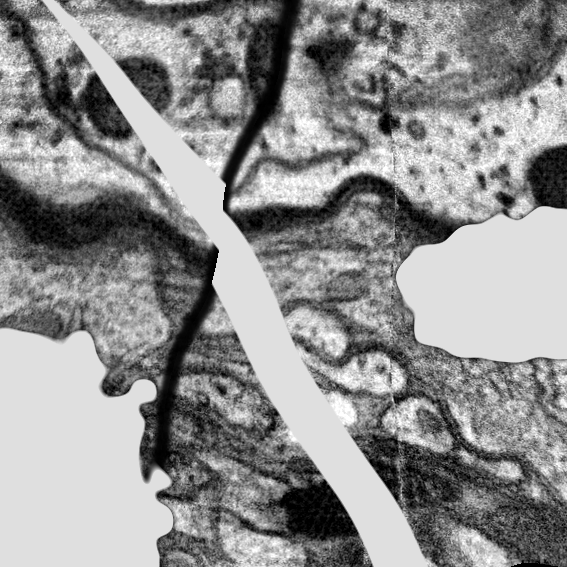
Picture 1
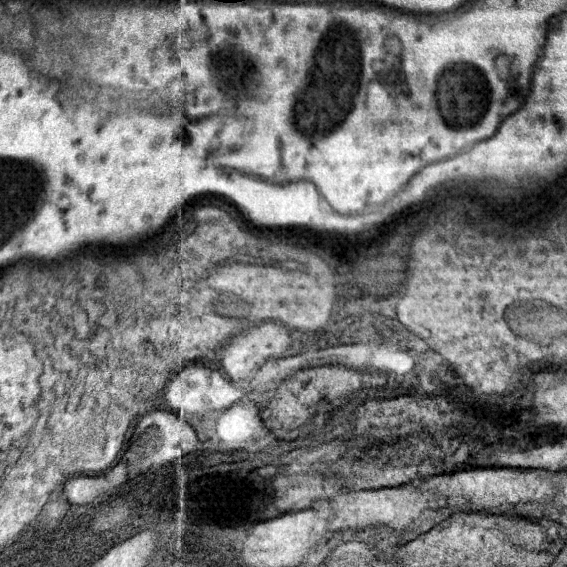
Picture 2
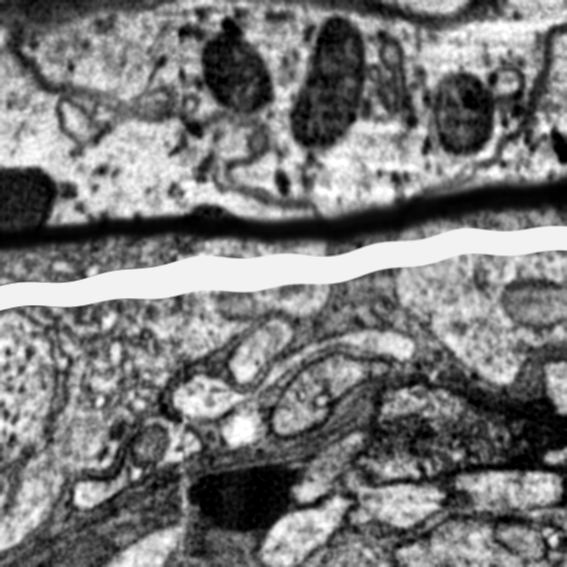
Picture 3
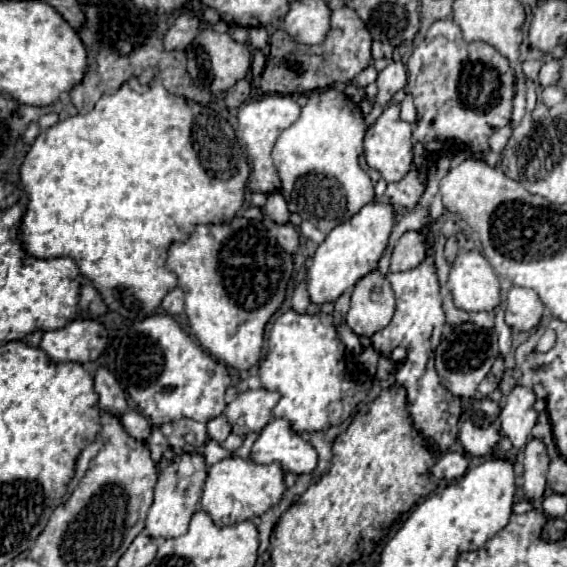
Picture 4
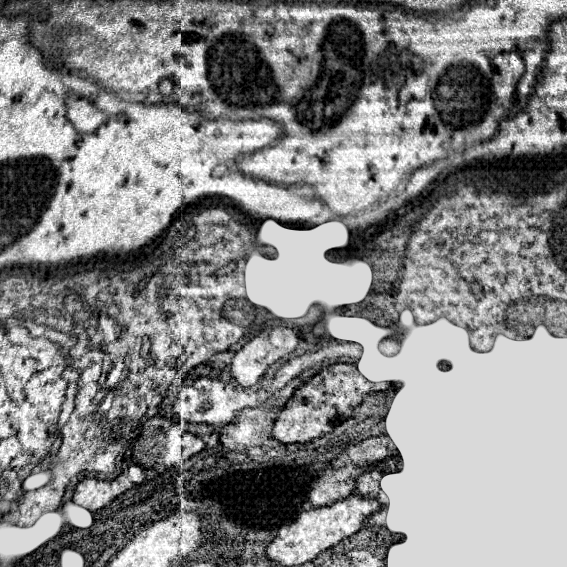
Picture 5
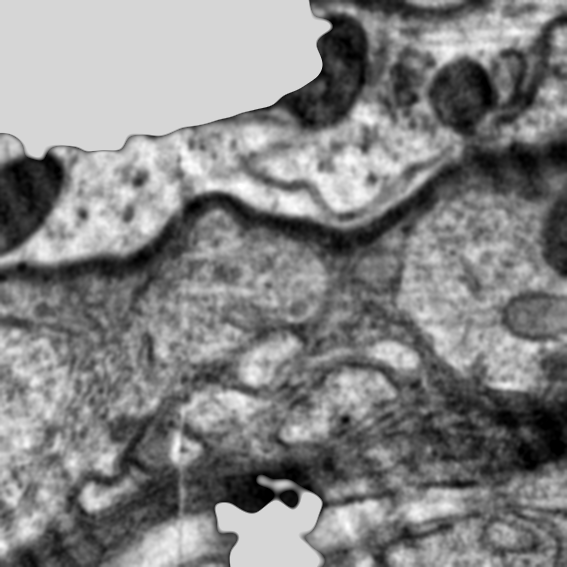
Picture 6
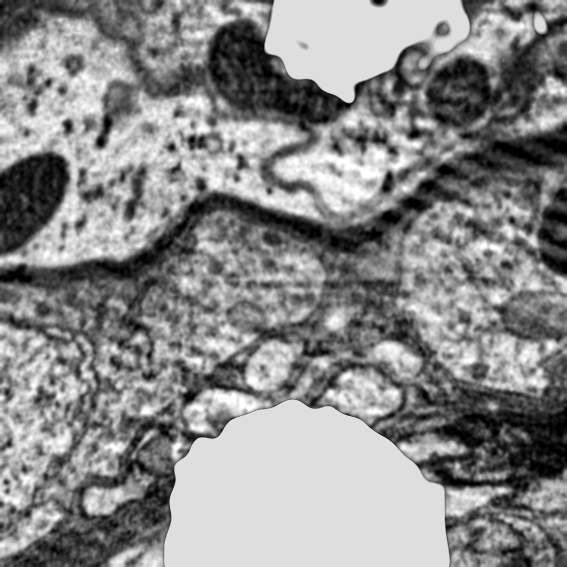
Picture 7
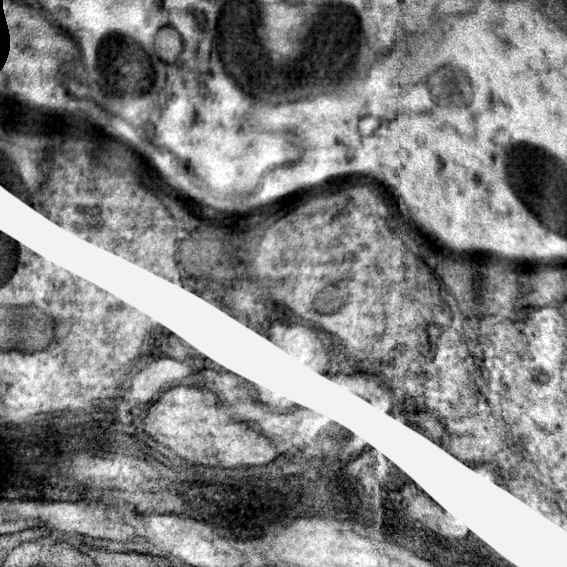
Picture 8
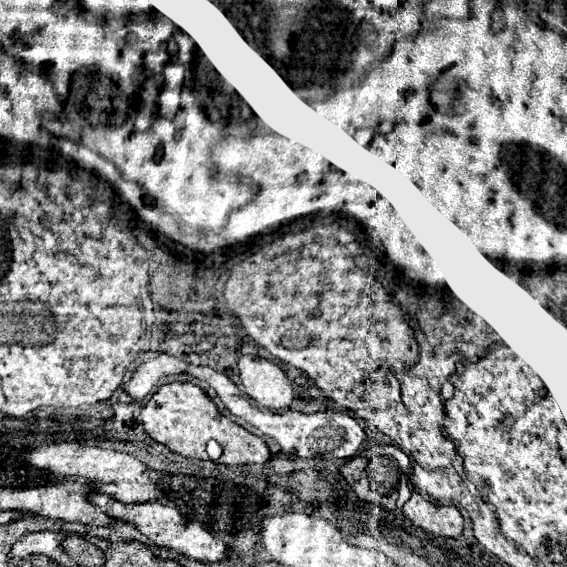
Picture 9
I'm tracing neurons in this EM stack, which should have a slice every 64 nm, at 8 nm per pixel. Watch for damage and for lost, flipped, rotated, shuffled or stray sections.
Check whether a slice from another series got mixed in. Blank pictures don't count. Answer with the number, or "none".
4

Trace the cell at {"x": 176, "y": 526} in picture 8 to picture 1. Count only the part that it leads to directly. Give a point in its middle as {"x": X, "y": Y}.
{"x": 269, "y": 559}

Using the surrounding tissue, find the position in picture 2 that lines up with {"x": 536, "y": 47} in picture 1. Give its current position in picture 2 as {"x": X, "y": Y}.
{"x": 43, "y": 60}

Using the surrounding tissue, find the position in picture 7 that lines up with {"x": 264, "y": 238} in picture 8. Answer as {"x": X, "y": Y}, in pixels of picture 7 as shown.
{"x": 315, "y": 257}

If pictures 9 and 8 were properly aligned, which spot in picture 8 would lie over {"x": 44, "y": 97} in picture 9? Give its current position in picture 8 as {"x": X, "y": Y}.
{"x": 72, "y": 61}

